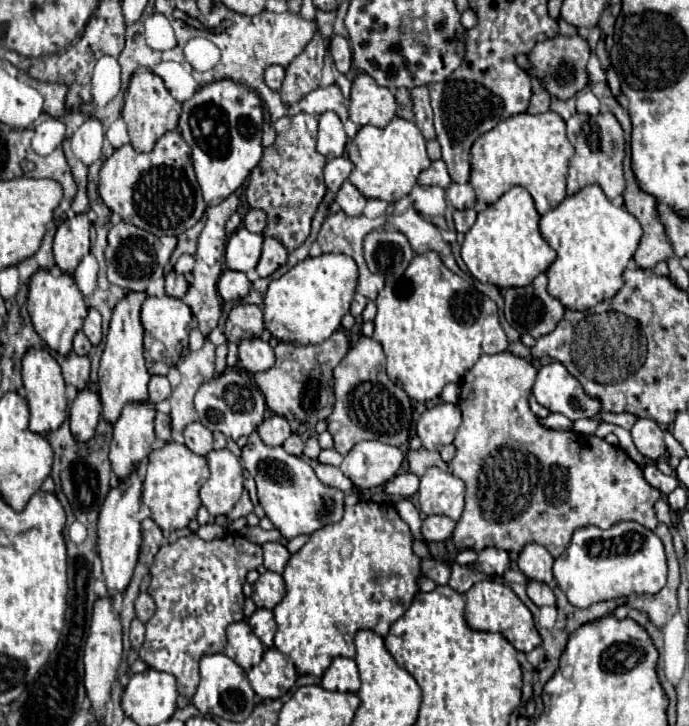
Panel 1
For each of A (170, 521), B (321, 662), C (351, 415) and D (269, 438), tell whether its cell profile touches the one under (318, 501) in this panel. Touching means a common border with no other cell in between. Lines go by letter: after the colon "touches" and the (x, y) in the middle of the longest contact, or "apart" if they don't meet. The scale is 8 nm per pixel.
A: apart
B: touches (330, 523)
C: apart
D: touches (266, 443)

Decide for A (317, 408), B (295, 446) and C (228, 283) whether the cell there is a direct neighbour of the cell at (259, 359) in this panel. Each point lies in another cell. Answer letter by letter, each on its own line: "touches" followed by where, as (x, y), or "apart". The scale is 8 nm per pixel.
A: touches (270, 367)
B: apart
C: apart

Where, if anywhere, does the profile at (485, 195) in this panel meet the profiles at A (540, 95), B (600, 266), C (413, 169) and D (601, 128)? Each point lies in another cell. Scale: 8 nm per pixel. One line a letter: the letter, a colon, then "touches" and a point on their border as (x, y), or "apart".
A: touches (536, 113)
B: touches (555, 206)
C: apart
D: touches (571, 156)

